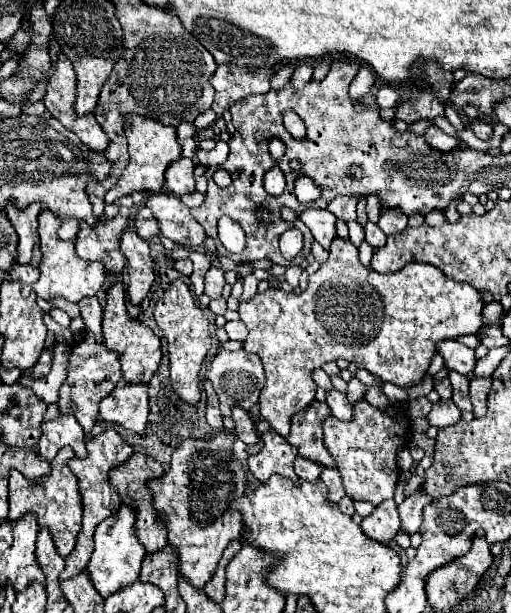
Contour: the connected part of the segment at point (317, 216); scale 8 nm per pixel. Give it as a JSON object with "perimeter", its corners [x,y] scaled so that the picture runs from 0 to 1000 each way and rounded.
{"perimeter":[[[605,339],[585,356],[609,375],[616,395],[624,395],[636,408],[644,408],[644,398],[656,388],[656,362],[659,362],[659,356],[644,343],[628,343],[628,339]]]}

